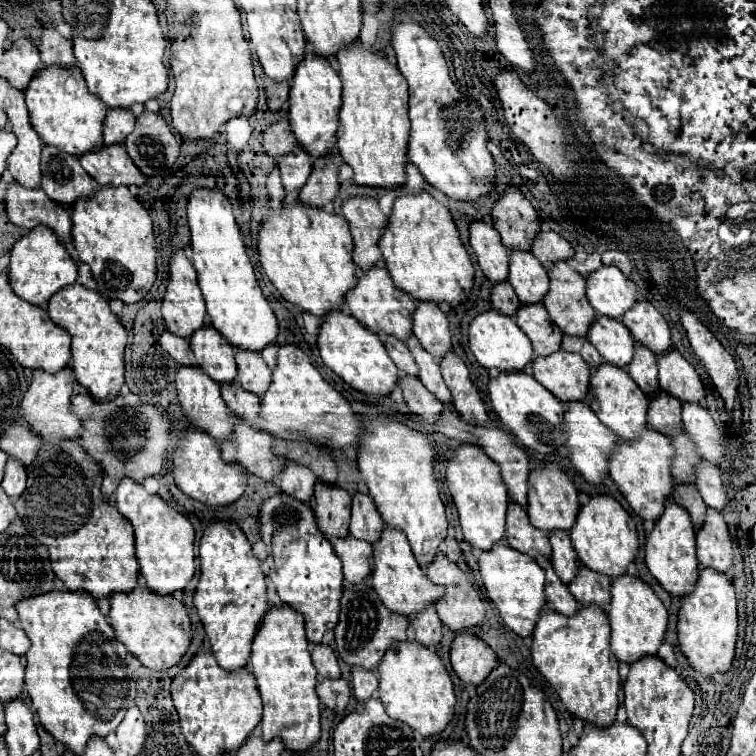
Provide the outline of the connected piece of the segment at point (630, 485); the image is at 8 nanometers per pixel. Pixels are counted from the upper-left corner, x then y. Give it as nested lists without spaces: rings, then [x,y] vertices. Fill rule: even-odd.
[[[647,429],[641,433],[641,439],[635,443],[619,443],[613,449],[613,455],[609,459],[609,473],[615,481],[621,495],[627,499],[631,509],[643,519],[643,521],[657,521],[665,509],[665,501],[671,497],[673,491],[673,475],[671,475],[671,459],[675,451],[671,445],[671,439]]]

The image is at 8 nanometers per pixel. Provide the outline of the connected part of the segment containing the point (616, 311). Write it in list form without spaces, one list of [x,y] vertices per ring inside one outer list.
[[[601,267],[587,277],[587,299],[597,313],[619,321],[637,303],[637,287],[617,267]]]

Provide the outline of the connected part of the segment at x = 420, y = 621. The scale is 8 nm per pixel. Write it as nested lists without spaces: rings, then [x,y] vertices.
[[[429,607],[429,611],[423,611],[421,615],[417,615],[417,619],[413,619],[411,625],[415,627],[417,643],[421,643],[427,649],[435,651],[437,645],[441,643],[441,637],[443,637],[441,619],[439,619],[435,607]]]

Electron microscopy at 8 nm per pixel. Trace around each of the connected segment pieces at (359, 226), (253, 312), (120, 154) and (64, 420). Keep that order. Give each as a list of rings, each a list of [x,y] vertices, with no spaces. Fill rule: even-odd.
[[[347,197],[343,201],[341,213],[349,223],[349,231],[355,243],[353,261],[361,271],[381,265],[383,255],[379,251],[379,239],[389,221],[375,199],[371,197]]]
[[[197,189],[187,203],[187,217],[191,227],[193,265],[197,269],[199,287],[207,301],[211,325],[229,345],[243,351],[259,353],[267,345],[277,343],[277,319],[261,293],[229,199],[221,191]]]
[[[123,145],[101,147],[97,153],[85,153],[81,159],[83,169],[97,181],[97,185],[135,185],[141,187],[147,179],[141,171],[137,171],[135,163],[129,159]]]
[[[71,369],[57,375],[45,375],[45,371],[33,371],[33,383],[29,385],[25,399],[21,403],[21,417],[23,421],[45,441],[45,443],[59,443],[65,439],[79,439],[81,437],[81,419],[71,413],[71,395],[73,395],[73,381]]]

